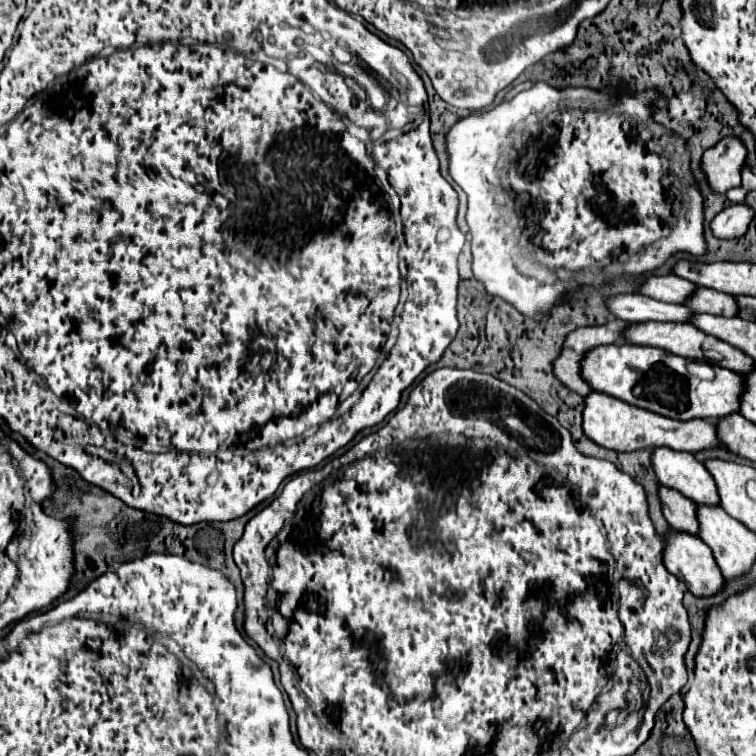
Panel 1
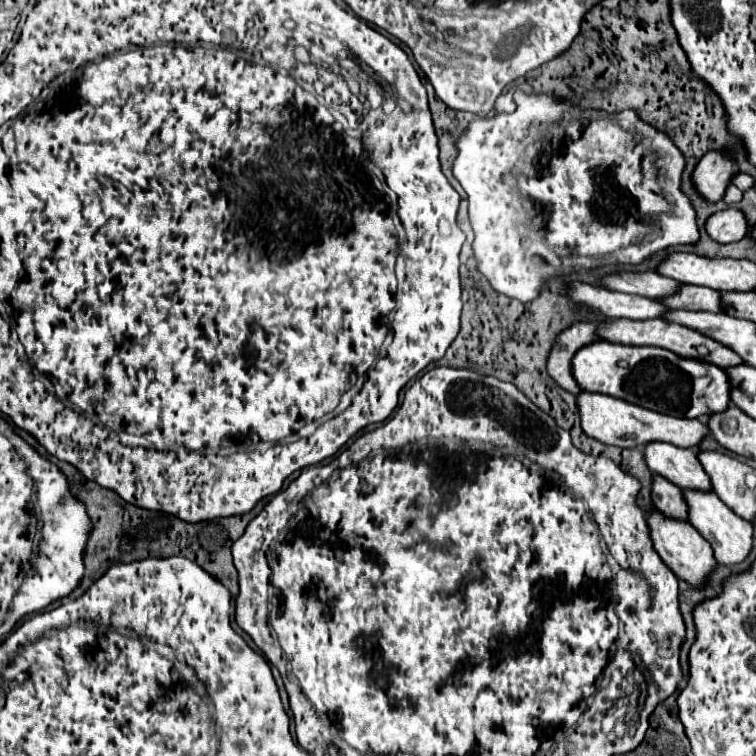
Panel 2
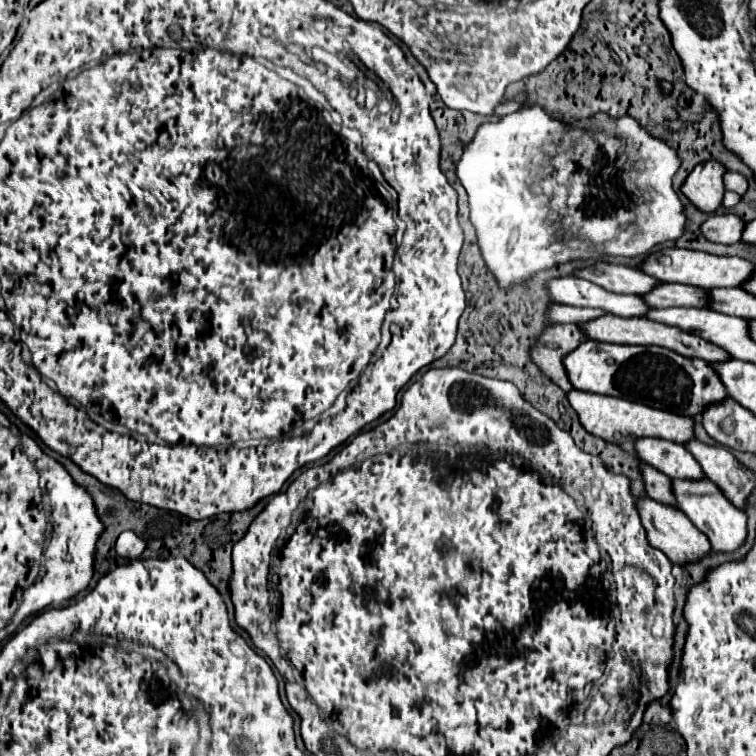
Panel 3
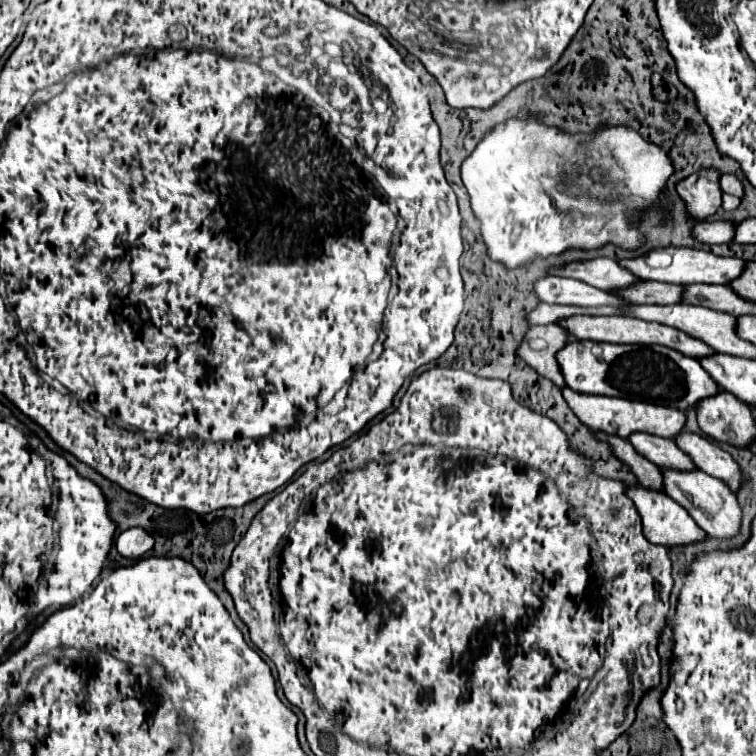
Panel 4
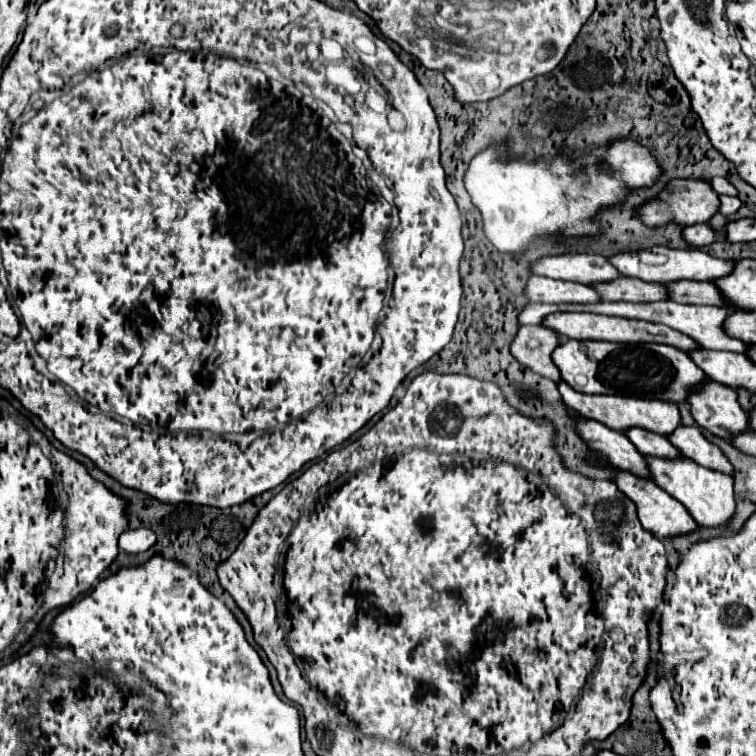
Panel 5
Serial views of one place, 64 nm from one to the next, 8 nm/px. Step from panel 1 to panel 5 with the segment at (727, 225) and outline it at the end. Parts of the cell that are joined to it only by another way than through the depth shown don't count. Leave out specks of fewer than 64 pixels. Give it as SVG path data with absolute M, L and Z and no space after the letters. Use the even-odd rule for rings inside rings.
M702 222L702 224L694 224L694 226L686 226L684 228L684 238L690 246L702 248L702 246L708 246L708 244L716 242L720 238L720 234L716 234L706 222Z

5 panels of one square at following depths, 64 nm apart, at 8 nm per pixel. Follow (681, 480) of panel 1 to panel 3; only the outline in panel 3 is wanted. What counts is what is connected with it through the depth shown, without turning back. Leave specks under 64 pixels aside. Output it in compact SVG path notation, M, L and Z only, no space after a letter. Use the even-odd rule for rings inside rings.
M640 438L636 440L636 452L640 460L674 480L704 480L702 466L692 458L692 454L676 442L660 438Z

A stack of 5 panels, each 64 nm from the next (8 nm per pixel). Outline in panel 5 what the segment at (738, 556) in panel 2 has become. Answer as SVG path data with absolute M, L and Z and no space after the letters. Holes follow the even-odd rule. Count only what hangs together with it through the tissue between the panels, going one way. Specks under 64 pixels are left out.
M648 456L648 468L652 470L654 482L668 492L672 498L676 498L690 514L692 518L706 528L720 528L730 522L730 518L736 512L736 500L734 500L734 490L732 490L732 478L708 470L688 458L678 458L678 460L666 460L666 458L654 458Z

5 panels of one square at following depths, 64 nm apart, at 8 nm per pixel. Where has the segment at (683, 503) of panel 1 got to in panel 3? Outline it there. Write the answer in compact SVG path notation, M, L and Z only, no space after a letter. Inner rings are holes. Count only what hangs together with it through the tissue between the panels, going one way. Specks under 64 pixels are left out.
M642 464L642 476L646 484L646 494L652 500L664 502L668 506L676 506L676 498L672 492L672 480L668 476L664 476L662 472L656 472L656 468L648 464Z

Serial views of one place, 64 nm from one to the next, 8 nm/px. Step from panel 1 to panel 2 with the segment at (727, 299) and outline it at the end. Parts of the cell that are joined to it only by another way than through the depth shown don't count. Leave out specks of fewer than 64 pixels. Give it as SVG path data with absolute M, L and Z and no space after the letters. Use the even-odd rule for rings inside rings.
M684 284L674 296L664 298L662 302L674 310L706 310L706 312L724 312L720 292L704 286Z

